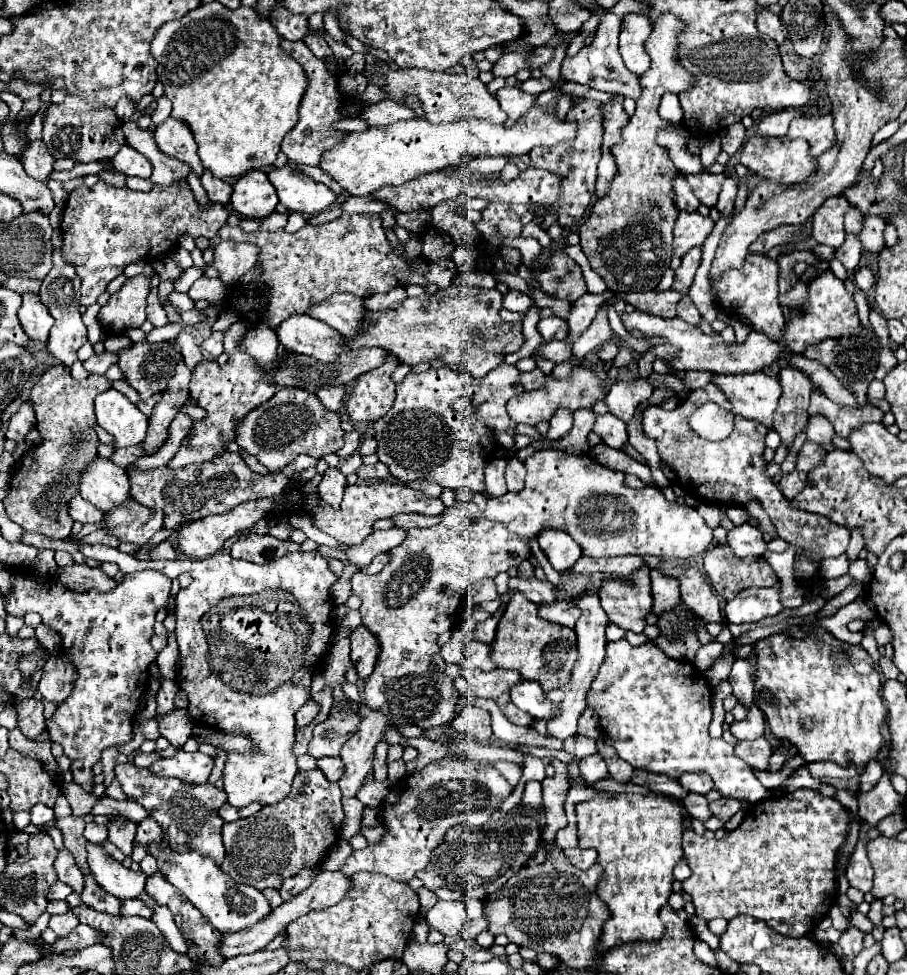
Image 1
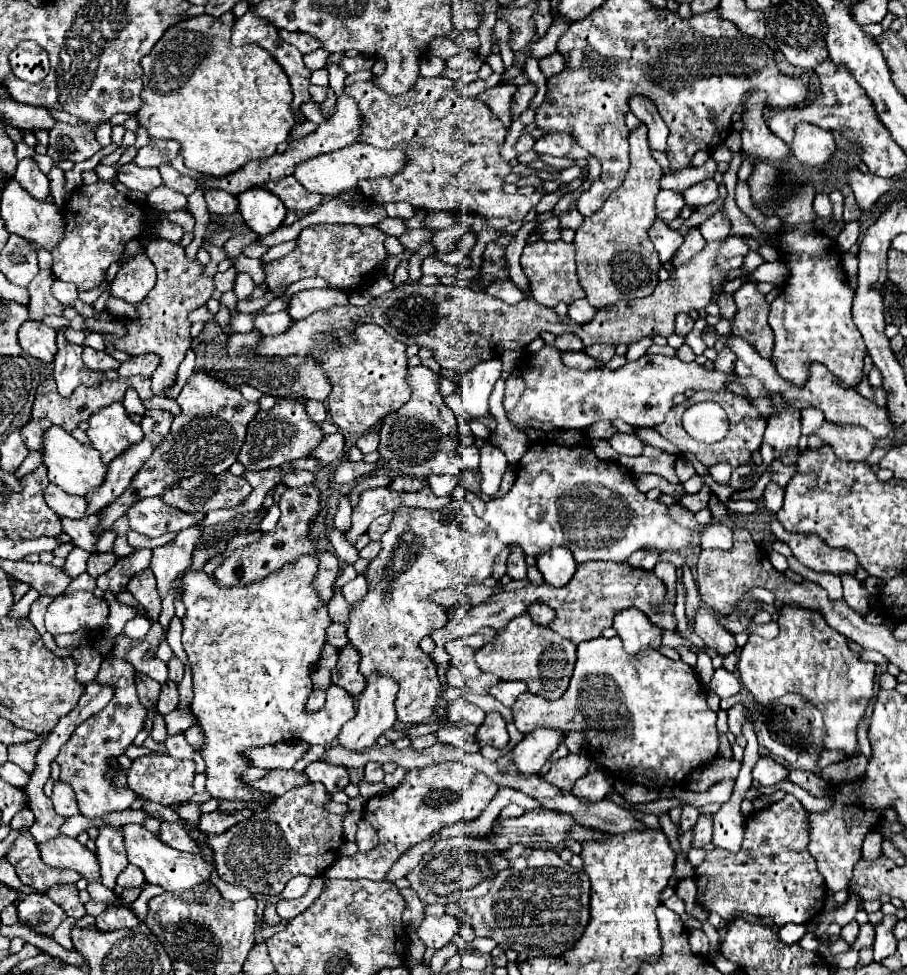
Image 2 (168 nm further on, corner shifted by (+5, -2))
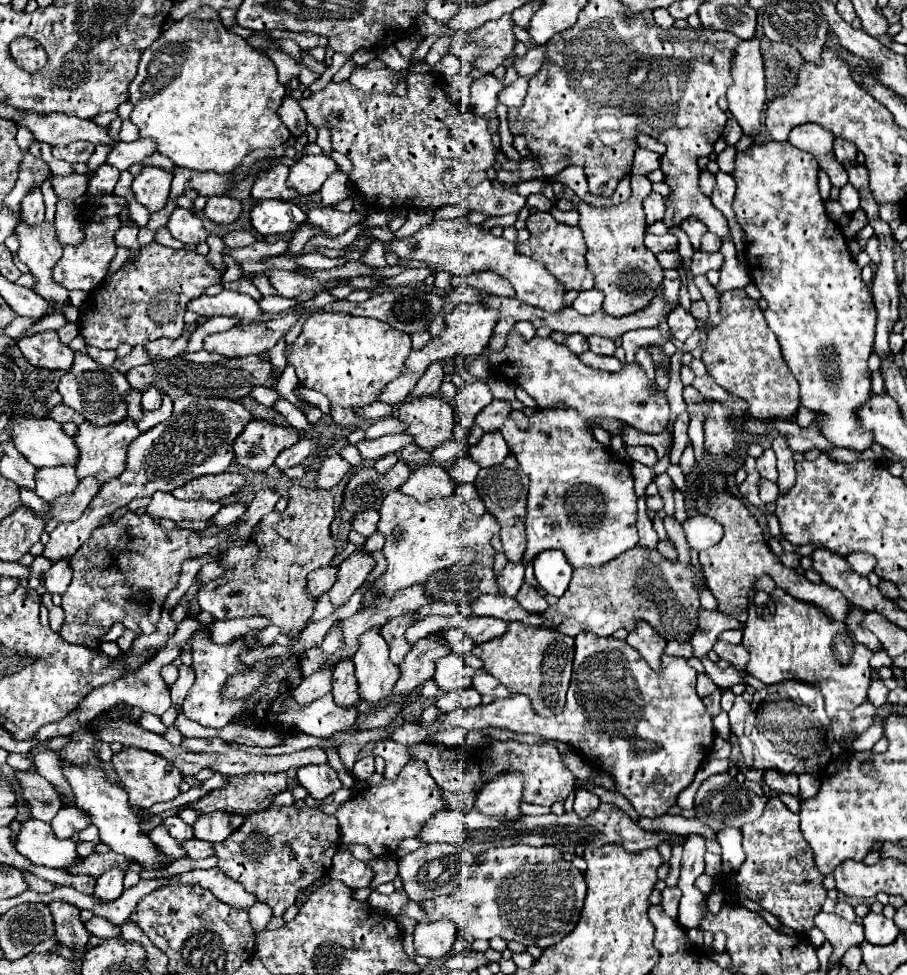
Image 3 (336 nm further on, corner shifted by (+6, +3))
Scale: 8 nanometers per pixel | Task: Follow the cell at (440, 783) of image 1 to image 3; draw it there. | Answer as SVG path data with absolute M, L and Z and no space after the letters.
M410 759L394 781L372 785L364 791L358 791L350 801L342 803L336 819L340 823L342 843L362 843L370 847L376 857L386 857L388 851L398 849L400 841L416 837L426 821L444 809L448 809L448 803L442 799L440 787L432 779L424 761Z

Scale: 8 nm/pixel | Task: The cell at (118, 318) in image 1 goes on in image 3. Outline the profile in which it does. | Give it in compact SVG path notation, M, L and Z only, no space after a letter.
M122 223L122 227L120 227L120 231L116 233L116 245L120 245L120 247L126 247L128 251L130 251L130 257L128 257L128 261L132 261L132 259L136 259L138 255L140 255L140 243L136 241L136 235L138 235L138 227L134 225L134 223Z

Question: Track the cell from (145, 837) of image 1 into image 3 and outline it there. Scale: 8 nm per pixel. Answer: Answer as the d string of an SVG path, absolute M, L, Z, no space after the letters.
M196 837L186 839L186 841L180 843L180 845L182 845L182 849L186 851L186 855L188 855L190 859L204 859L204 857L214 855L214 847L212 847L210 843L204 843L204 841L196 839Z

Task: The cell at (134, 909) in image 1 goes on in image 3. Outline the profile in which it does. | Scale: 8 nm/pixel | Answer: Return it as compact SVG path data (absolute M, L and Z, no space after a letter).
M96 915L90 919L90 923L86 923L86 929L88 929L92 935L100 937L100 939L108 939L108 937L120 935L120 927L112 925L108 919L96 917Z

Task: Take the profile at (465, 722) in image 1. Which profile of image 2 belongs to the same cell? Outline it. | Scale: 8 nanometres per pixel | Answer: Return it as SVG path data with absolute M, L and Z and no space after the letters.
M457 698L455 702L451 702L447 706L447 720L449 722L473 722L473 724L483 724L483 718L485 718L485 712L467 702L465 698Z

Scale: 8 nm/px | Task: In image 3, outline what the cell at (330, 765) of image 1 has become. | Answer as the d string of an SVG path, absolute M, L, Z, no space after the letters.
M306 765L298 769L298 781L314 799L324 799L342 787L338 773L326 765Z

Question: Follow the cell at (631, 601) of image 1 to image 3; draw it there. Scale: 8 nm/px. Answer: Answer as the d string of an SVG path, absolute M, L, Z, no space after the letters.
M636 621L634 629L628 633L626 637L628 645L634 647L642 659L652 667L652 669L660 669L660 655L664 653L666 647L666 639L658 635L658 631L654 631L648 623L644 621Z

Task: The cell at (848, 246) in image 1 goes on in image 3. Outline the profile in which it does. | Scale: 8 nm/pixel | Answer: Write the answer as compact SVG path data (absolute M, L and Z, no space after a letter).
M858 209L858 211L854 211L852 215L850 215L850 221L848 221L848 225L846 227L842 227L842 231L844 231L844 237L846 237L846 241L850 241L864 225L866 225L866 213L862 211L862 209Z

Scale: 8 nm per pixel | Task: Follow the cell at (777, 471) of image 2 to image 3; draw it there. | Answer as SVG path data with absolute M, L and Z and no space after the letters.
M766 449L758 461L756 461L756 467L760 471L760 475L764 479L770 479L770 481L778 481L778 471L776 471L776 457L774 457L774 451L772 449Z

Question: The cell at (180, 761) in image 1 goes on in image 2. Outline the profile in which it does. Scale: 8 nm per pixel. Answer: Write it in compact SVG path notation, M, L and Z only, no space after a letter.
M145 754L135 758L127 770L127 786L137 792L139 798L159 802L163 806L177 806L195 794L193 790L193 776L195 776L195 762L193 760L173 760L169 754Z

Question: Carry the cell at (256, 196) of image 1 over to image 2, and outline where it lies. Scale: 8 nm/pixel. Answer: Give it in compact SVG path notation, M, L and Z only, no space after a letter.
M251 188L237 196L245 224L259 236L267 236L283 226L287 216L285 204L265 188Z

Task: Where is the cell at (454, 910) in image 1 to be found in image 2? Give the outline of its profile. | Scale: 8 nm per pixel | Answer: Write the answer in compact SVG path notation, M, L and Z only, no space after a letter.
M425 916L425 920L421 922L417 936L423 940L425 948L443 948L447 942L451 942L455 938L455 934L459 932L459 920L453 916Z

